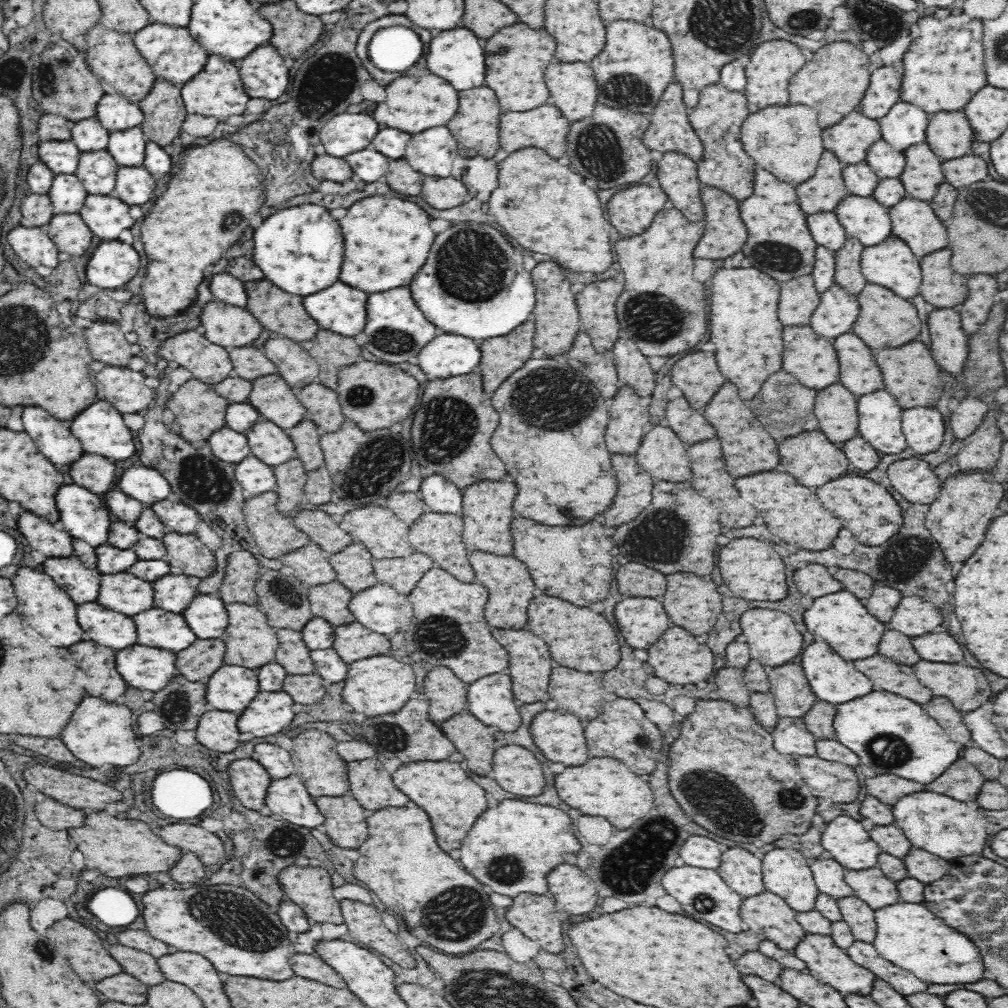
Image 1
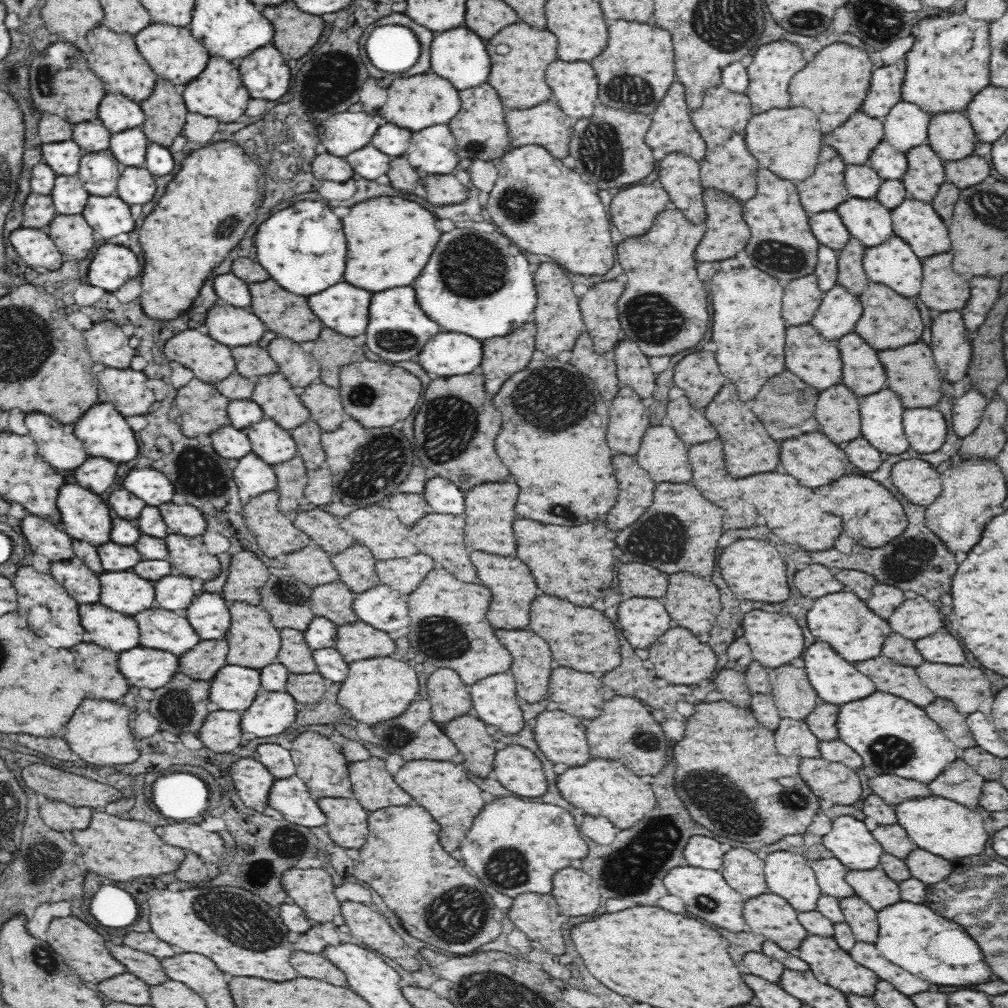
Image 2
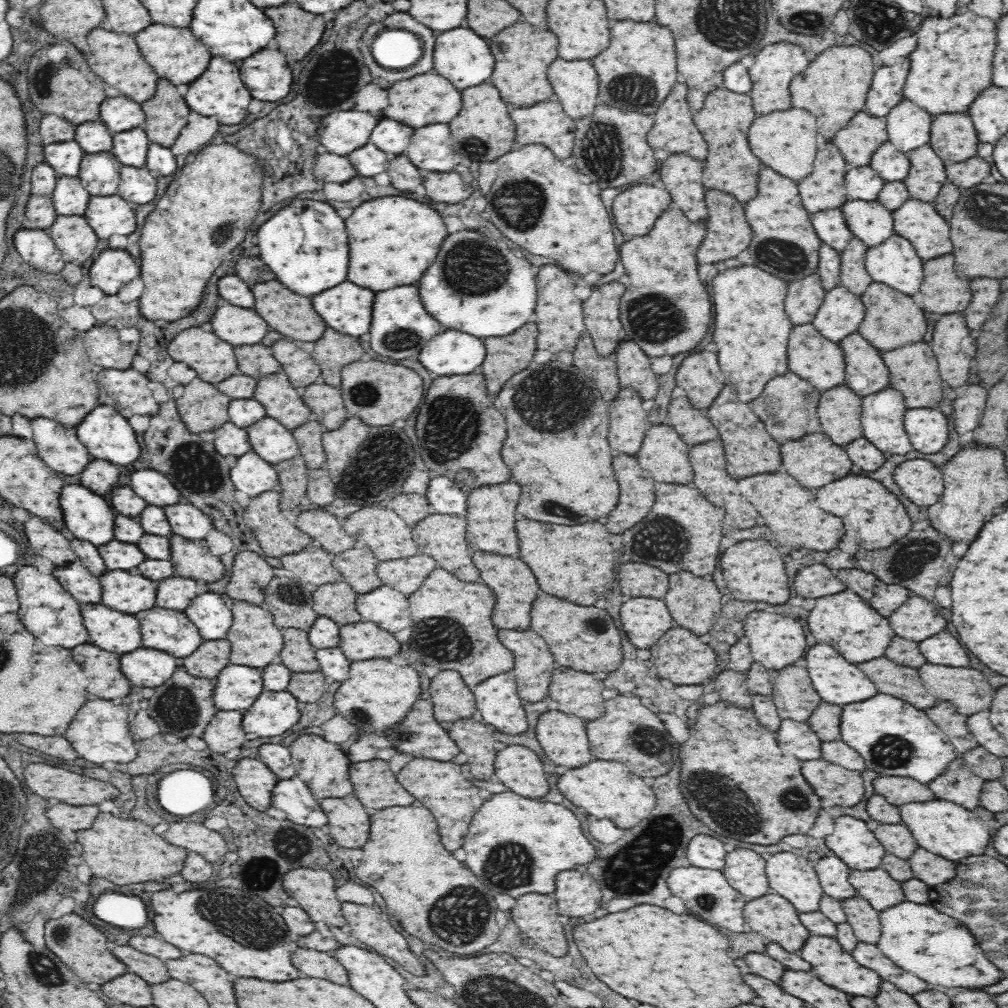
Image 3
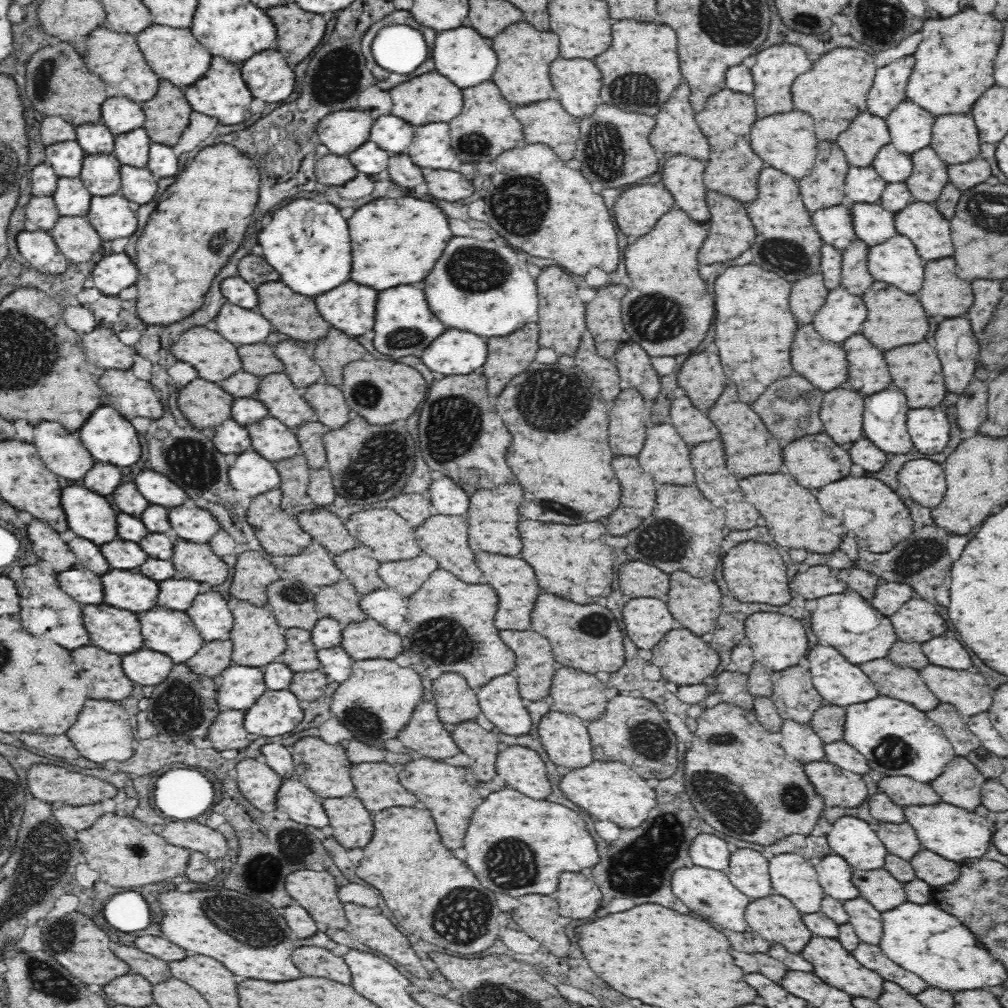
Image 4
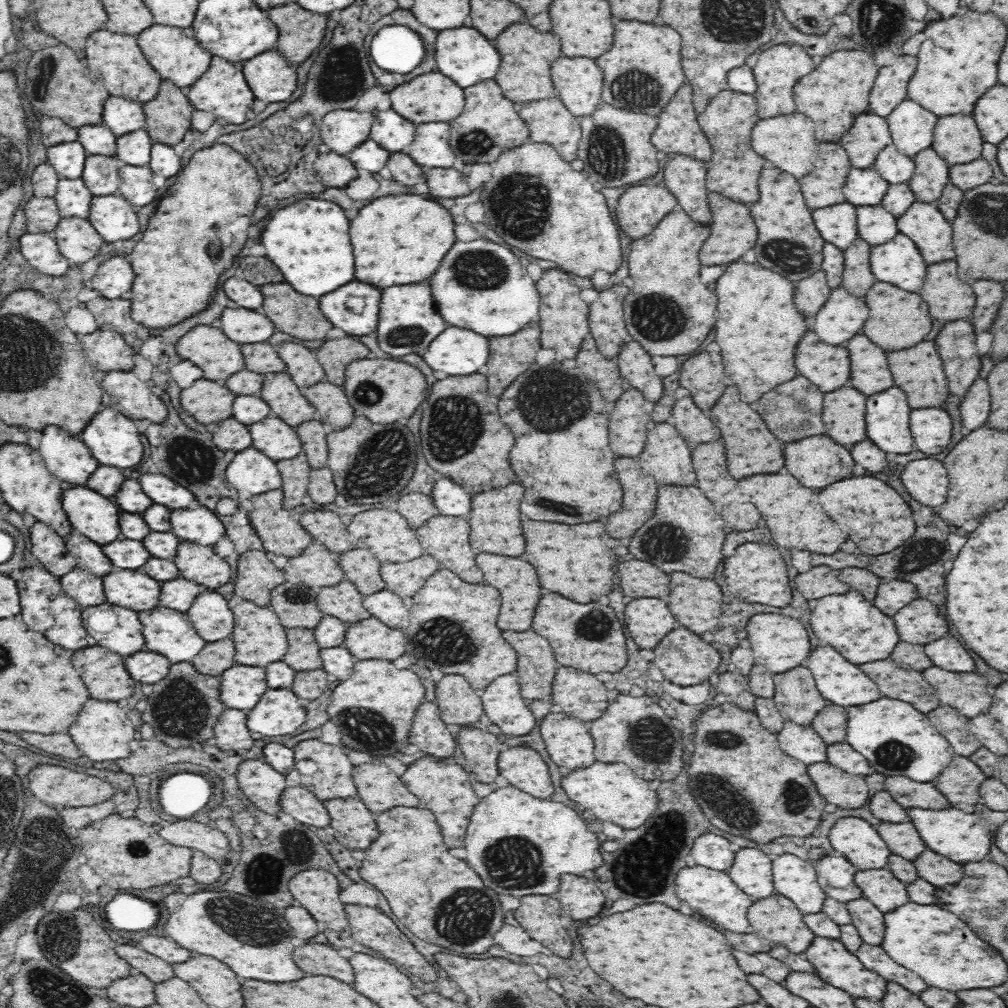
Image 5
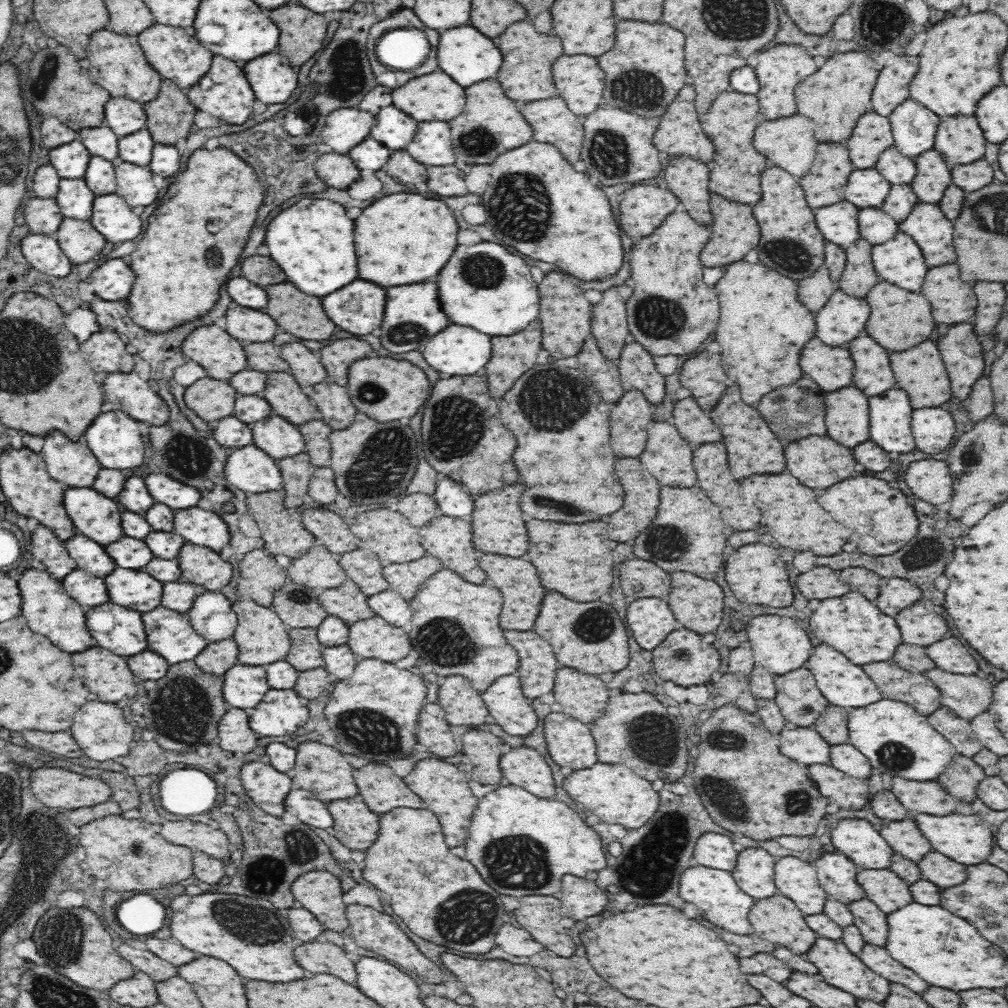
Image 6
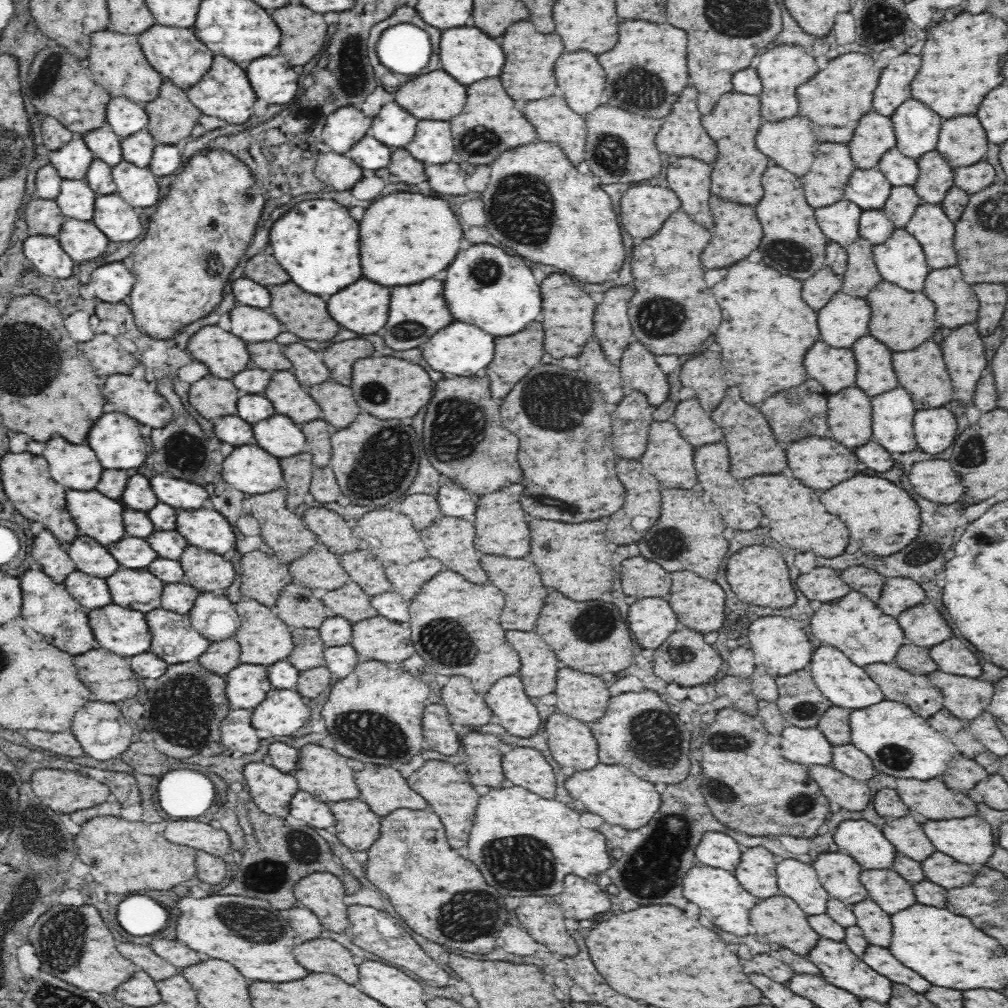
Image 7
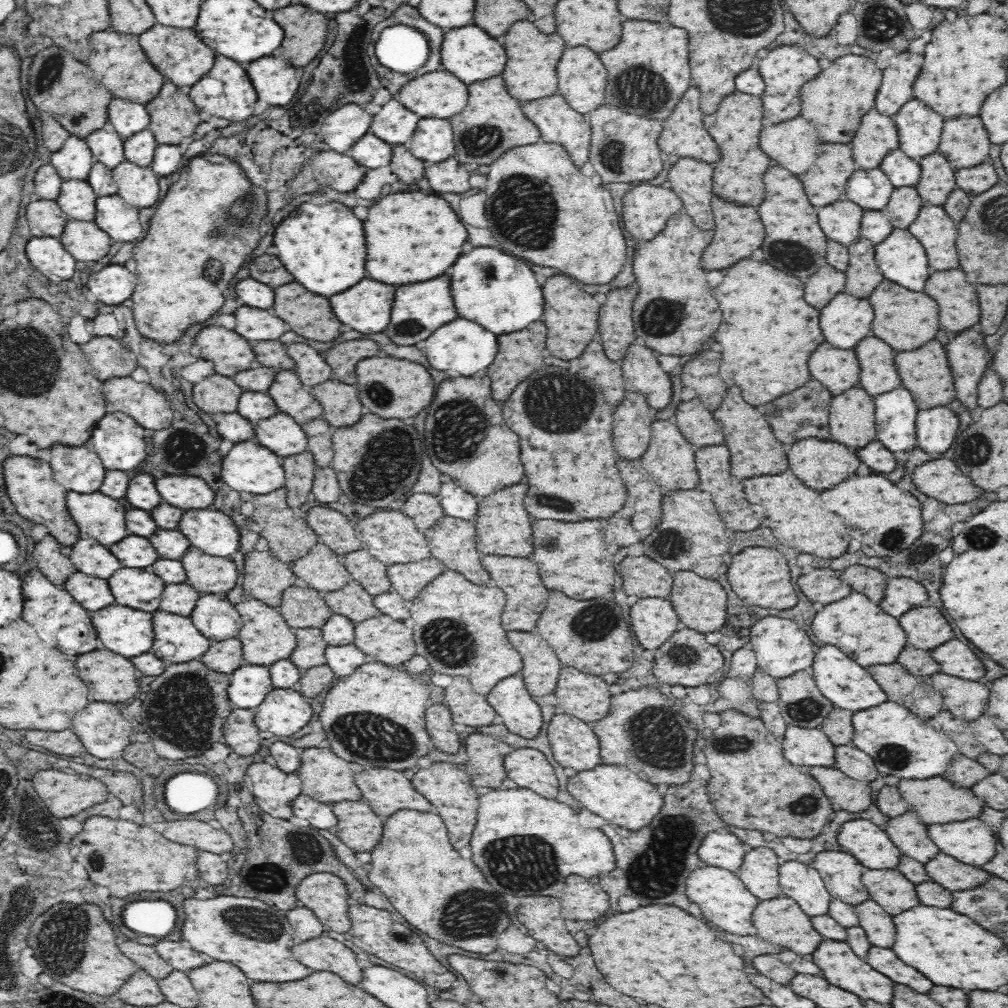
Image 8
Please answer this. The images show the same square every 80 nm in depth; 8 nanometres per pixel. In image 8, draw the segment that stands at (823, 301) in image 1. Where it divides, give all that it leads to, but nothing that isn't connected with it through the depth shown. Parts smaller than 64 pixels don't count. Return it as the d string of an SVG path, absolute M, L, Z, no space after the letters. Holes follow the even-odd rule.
M838 294L832 299L824 310L820 310L820 326L822 326L822 332L826 336L826 340L836 346L836 348L854 348L860 340L864 340L866 336L874 336L870 332L870 324L874 320L874 310L872 306L868 304L868 300L864 298L854 298L854 296L848 296L848 294Z

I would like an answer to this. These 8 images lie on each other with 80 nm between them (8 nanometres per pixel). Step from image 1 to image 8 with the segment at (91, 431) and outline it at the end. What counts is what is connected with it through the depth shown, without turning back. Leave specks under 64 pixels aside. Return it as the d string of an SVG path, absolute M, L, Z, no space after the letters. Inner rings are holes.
M106 414L94 430L92 450L108 470L134 470L146 456L142 429L126 414Z

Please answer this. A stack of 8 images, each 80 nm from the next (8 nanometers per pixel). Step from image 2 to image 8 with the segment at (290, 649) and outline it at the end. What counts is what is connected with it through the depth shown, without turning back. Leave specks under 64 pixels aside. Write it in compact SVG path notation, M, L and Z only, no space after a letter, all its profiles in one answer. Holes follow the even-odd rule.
M319 628L295 629L296 648L289 656L290 660L301 670L327 664L326 650L328 643Z

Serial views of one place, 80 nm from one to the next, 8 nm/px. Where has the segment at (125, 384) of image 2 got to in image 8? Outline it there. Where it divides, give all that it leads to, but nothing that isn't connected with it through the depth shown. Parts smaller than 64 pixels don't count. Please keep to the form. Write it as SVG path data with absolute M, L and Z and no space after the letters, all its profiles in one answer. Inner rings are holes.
M131 377L112 378L104 386L106 402L139 424L143 430L162 430L172 424L173 412L166 397L151 383L136 382Z

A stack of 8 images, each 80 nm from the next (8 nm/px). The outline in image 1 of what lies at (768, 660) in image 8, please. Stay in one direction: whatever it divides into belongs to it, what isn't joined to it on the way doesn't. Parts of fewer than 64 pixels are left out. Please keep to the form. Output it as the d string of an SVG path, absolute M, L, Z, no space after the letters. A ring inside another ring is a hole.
M752 608L742 614L742 634L746 637L751 658L760 661L766 668L779 667L802 652L802 634L796 630L794 620L778 610Z

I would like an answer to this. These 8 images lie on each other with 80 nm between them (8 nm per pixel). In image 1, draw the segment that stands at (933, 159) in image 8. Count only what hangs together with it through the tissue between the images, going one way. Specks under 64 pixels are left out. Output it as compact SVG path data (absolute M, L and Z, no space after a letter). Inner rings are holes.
M927 142L910 146L903 155L906 157L906 166L899 179L906 192L916 200L932 200L944 180L942 160L938 160Z

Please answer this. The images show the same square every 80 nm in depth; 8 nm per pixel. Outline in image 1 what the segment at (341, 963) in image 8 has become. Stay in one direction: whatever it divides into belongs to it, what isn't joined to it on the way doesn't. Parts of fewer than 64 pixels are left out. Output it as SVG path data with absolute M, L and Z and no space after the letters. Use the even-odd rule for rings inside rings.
M294 954L290 958L290 966L294 968L294 972L298 976L304 976L304 978L316 978L320 982L328 982L330 986L336 986L336 988L346 988L346 982L344 978L330 966L330 964L324 962L324 959L316 956L316 954Z

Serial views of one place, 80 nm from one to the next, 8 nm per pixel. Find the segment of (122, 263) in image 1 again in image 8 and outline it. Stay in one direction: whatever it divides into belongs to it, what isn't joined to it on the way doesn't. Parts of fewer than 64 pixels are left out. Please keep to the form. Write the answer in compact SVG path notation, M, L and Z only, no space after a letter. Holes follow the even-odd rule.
M108 264L102 270L90 273L88 288L96 294L99 304L119 306L134 294L136 276L124 265Z

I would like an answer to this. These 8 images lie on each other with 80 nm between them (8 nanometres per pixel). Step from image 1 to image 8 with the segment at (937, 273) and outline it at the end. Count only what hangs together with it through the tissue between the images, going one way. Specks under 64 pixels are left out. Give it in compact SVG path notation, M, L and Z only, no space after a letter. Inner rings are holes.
M962 270L932 274L926 282L926 292L940 300L940 322L948 332L962 332L980 322L980 304L976 288L966 282Z

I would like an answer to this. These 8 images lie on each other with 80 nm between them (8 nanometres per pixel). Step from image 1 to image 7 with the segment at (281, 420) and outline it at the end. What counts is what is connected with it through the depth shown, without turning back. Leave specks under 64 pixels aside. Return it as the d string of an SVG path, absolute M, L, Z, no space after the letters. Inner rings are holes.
M276 372L266 390L266 396L274 402L280 414L288 414L297 425L322 418L322 408L312 400L294 374Z

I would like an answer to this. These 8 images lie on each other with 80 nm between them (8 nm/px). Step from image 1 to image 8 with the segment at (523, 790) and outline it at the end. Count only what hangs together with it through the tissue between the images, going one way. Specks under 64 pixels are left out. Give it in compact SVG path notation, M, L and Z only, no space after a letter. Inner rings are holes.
M532 748L514 750L505 756L508 778L520 787L536 791L540 796L555 799L559 781L555 769L542 751Z

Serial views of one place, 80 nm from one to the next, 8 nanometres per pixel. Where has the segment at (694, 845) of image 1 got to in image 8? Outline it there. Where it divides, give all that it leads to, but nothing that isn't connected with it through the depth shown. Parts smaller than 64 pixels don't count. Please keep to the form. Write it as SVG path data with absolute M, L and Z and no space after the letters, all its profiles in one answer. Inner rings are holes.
M708 834L698 852L705 865L724 867L734 872L742 866L745 855L744 843L732 834L726 834L726 838L718 834Z

